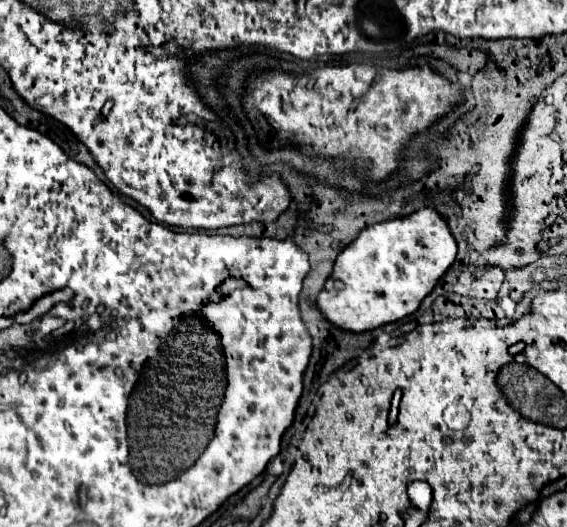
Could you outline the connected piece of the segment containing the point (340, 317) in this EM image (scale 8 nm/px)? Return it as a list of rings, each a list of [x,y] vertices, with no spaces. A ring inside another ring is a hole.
[[[432,208],[368,226],[336,258],[334,270],[324,284],[326,292],[316,298],[318,310],[334,326],[356,334],[402,320],[418,310],[454,258],[456,240],[446,220]],[[334,282],[342,282],[342,288],[336,288]]]

